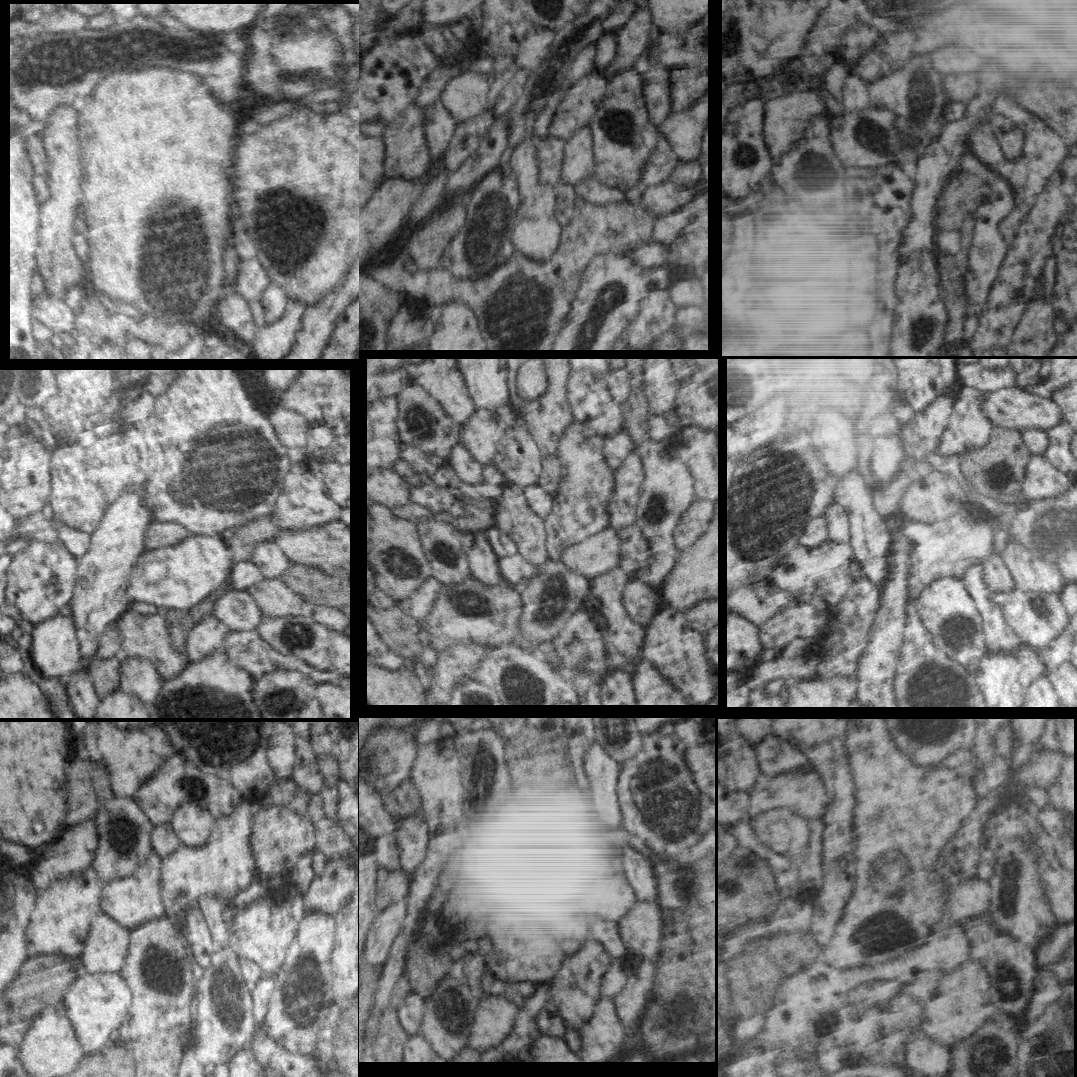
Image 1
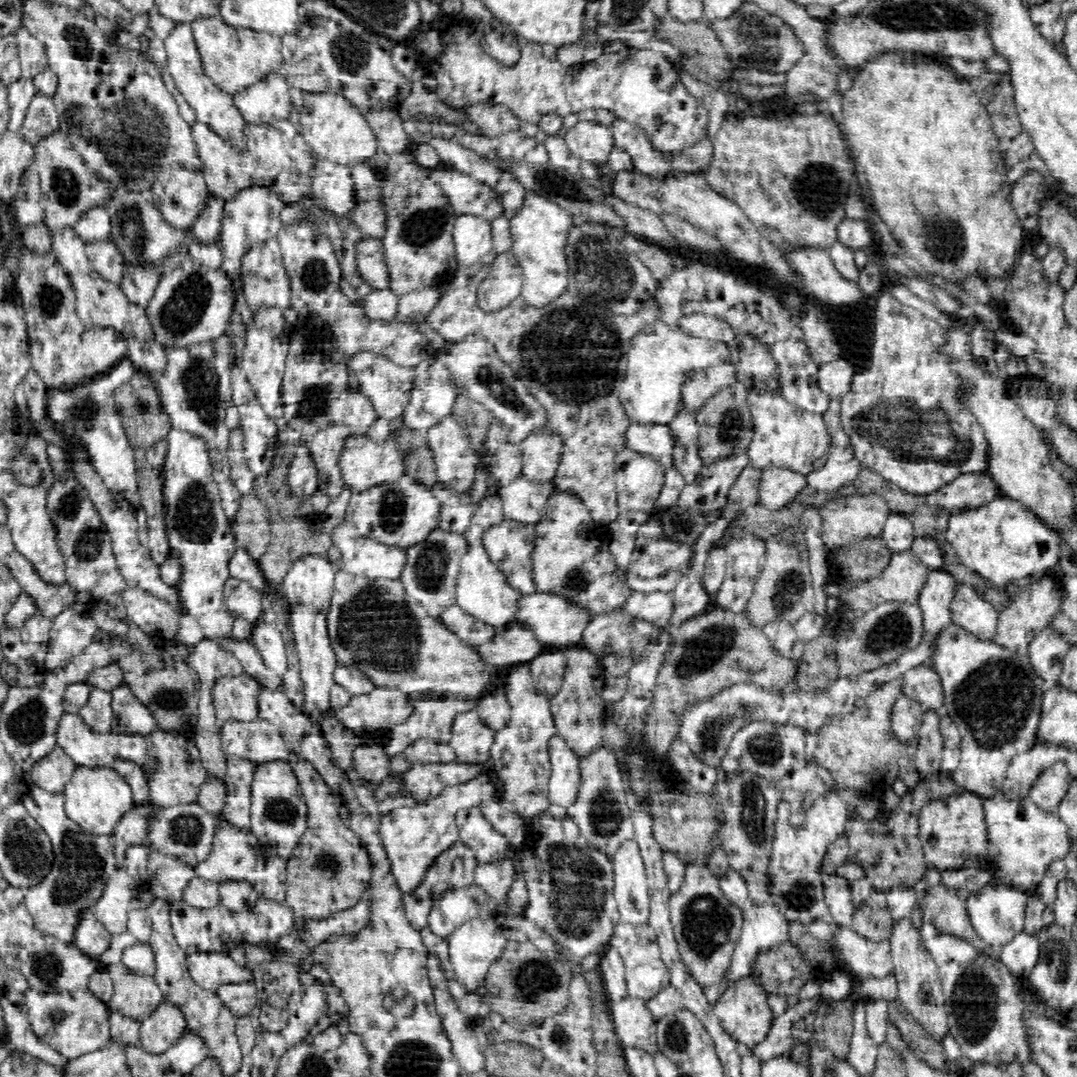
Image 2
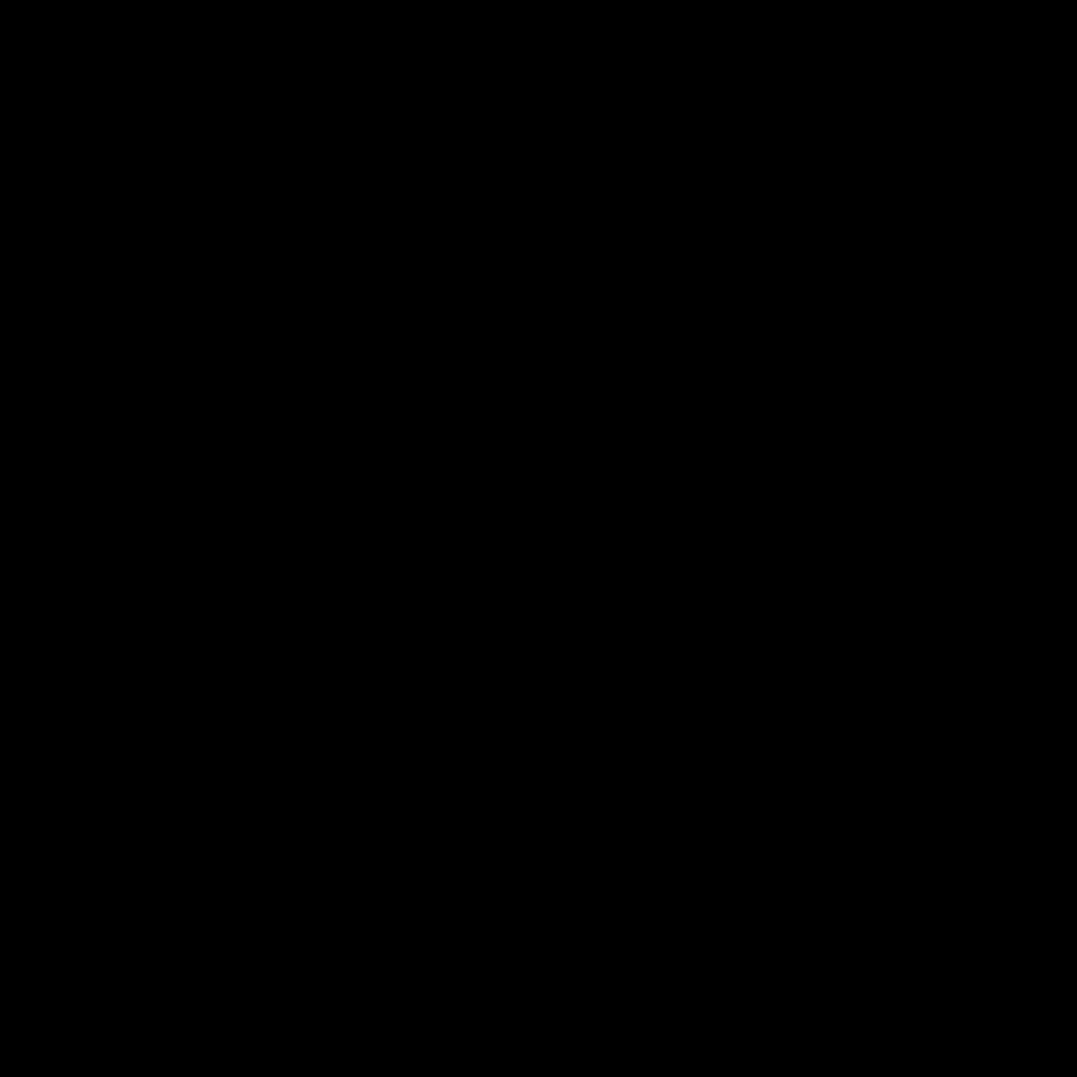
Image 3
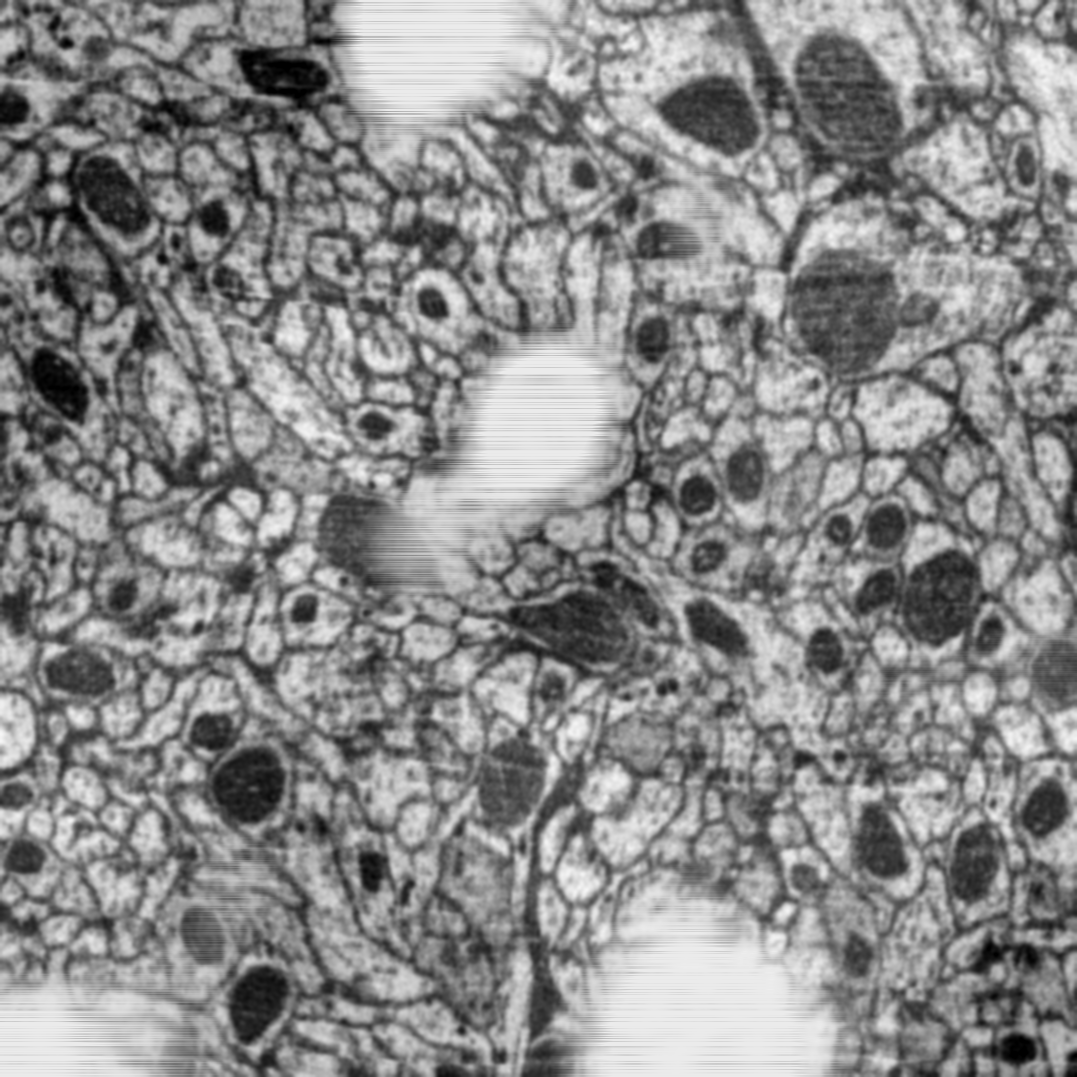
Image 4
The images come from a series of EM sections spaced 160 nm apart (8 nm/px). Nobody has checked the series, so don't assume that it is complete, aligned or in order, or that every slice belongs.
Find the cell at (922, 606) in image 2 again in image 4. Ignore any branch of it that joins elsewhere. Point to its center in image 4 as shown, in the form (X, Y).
(880, 474)

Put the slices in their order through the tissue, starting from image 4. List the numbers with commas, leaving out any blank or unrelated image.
4, 1, 2

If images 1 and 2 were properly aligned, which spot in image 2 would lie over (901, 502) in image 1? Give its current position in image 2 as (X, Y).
(274, 689)

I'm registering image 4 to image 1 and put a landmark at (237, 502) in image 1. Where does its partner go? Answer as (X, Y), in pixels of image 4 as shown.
(841, 355)

